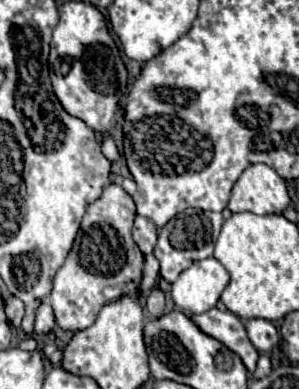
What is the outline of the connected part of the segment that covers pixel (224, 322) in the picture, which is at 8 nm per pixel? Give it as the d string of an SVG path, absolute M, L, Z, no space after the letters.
M212 308L204 314L196 314L190 318L204 334L220 340L224 346L228 346L232 352L236 352L242 358L248 372L254 372L258 352L254 350L248 334L246 334L246 326L238 316L234 316L228 310L222 312L218 308Z

